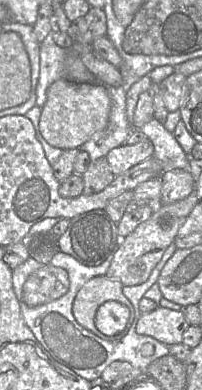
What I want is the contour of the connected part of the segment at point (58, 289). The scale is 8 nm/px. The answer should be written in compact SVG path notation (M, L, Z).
M45 264L26 279L22 300L29 307L49 303L66 294L69 284L68 273L65 269Z

